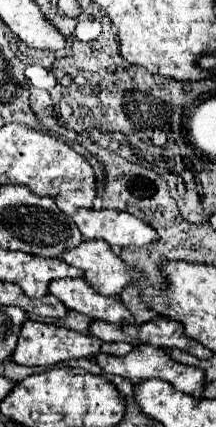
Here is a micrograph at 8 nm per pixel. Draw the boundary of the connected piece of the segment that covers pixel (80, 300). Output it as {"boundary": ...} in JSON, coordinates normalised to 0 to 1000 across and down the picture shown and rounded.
{"boundary":[[[255,653],[227,663],[227,686],[301,710],[301,719],[366,728],[421,747],[495,756],[625,756],[616,738],[532,696],[440,686],[394,653]]]}

